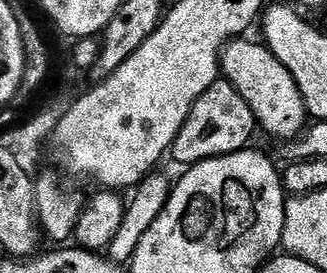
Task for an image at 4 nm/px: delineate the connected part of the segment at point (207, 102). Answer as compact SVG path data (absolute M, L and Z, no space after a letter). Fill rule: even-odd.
M218 81L195 101L183 129L175 137L171 148L171 159L184 165L201 163L205 159L214 159L220 155L230 155L236 151L246 150L253 139L253 131L258 130L255 113L247 101L239 95L229 82Z

